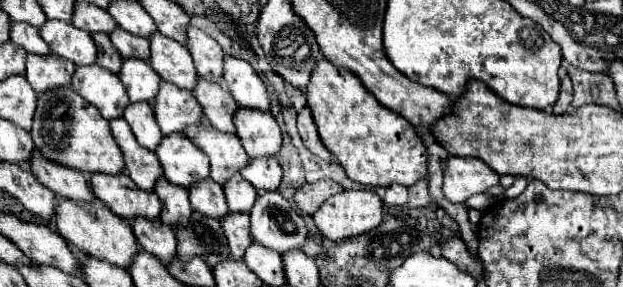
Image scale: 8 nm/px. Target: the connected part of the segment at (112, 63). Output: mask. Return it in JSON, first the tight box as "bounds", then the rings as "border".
{"bounds":[92,34,122,74],"border":[[[92,34],[94,42],[96,42],[96,48],[98,48],[98,60],[96,64],[110,70],[112,74],[118,74],[120,72],[120,66],[122,66],[122,58],[118,54],[118,50],[112,46],[108,34]]]}

